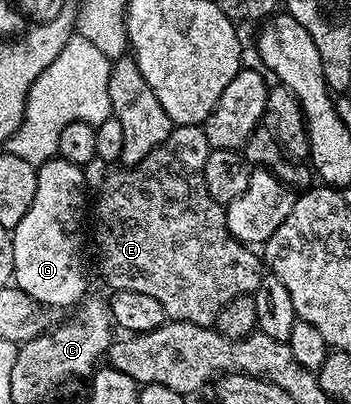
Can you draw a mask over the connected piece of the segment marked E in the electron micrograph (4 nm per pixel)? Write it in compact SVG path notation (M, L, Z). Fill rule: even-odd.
M175 126L170 136L164 140L144 161L140 161L135 167L126 167L122 171L114 171L102 183L102 192L98 195L98 204L93 204L92 219L94 215L94 243L98 246L98 267L106 278L106 283L114 291L131 291L132 293L144 293L158 301L158 297L164 297L164 273L172 271L172 285L230 285L230 296L232 298L241 295L254 295L261 285L264 276L264 263L253 246L234 239L233 233L229 231L226 224L226 207L218 203L208 193L208 185L204 181L204 165L208 161L212 148L205 130L201 126L184 127Z

